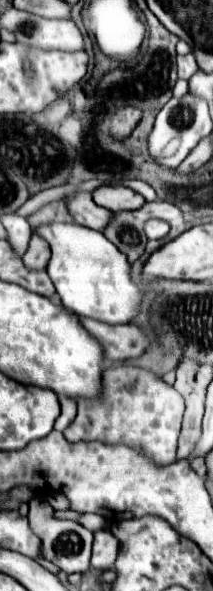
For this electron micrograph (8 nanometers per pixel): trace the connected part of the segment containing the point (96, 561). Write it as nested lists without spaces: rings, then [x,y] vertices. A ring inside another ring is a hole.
[[[104,529],[96,531],[92,545],[92,567],[98,571],[108,571],[114,567],[116,555],[118,555],[116,537]]]

